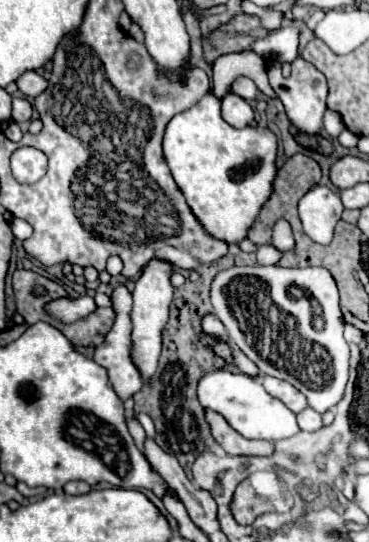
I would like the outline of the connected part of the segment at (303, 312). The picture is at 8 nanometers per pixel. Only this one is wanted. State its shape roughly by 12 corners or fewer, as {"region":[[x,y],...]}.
{"region":[[233,266],[213,314],[323,414],[349,344],[325,268]]}

